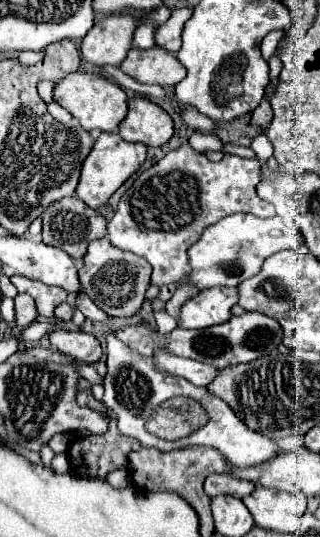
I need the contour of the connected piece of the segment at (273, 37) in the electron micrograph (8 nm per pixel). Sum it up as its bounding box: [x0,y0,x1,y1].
[260,31,284,59]

